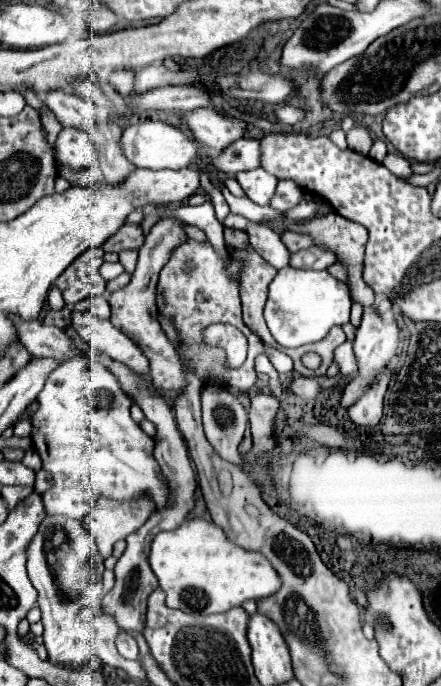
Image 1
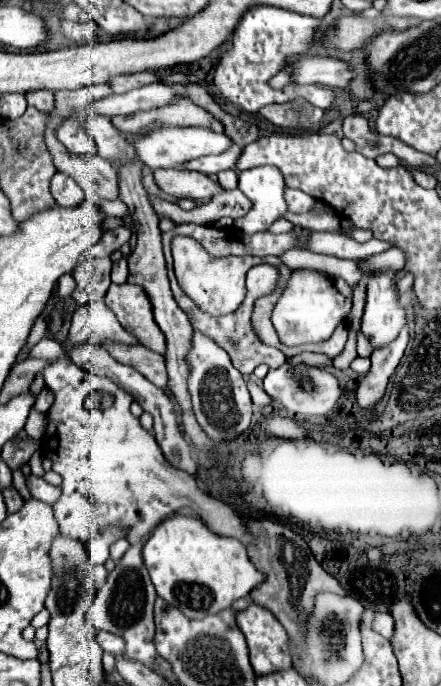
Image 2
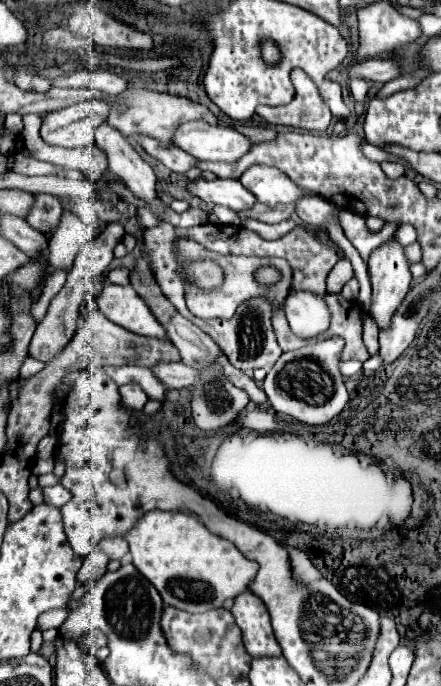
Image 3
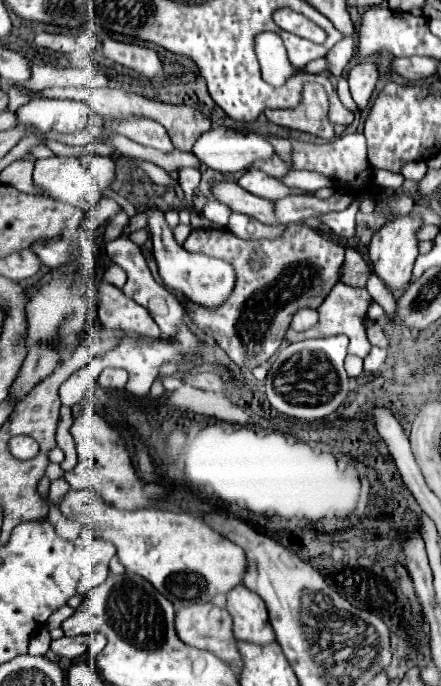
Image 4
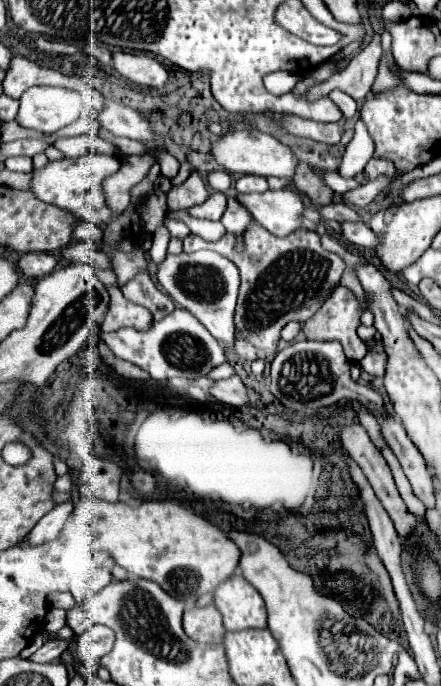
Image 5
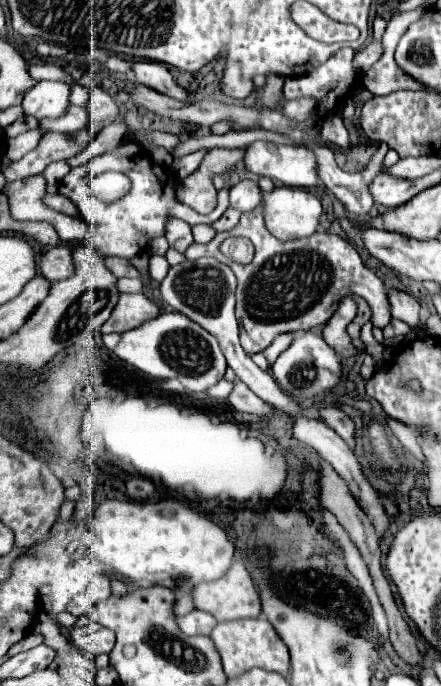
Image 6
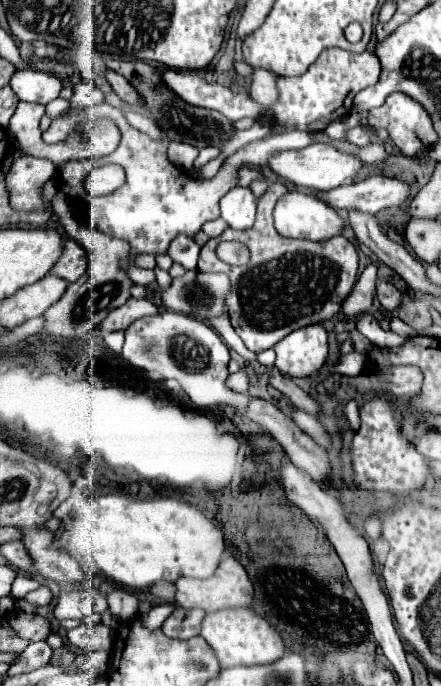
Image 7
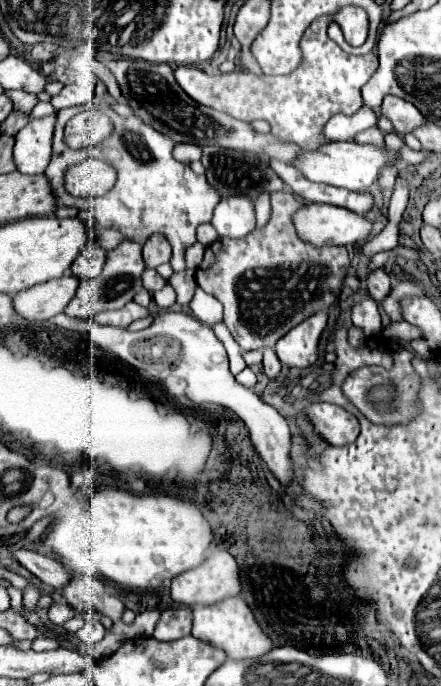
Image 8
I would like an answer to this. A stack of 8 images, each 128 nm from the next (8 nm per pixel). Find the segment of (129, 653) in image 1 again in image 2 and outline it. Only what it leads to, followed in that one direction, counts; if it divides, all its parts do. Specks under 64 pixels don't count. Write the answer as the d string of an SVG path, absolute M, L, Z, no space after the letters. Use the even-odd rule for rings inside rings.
M98 632L98 644L102 646L104 652L124 652L126 650L126 642L120 640L120 636L116 634L108 634L108 632Z

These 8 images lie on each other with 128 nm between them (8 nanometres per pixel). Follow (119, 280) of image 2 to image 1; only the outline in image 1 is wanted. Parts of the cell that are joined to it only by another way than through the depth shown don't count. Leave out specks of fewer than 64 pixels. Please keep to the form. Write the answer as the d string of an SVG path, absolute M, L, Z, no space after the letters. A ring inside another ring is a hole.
M104 262L104 264L100 266L100 274L102 274L104 280L112 280L112 278L120 276L122 272L124 272L124 268L122 268L120 262L116 262L116 264L108 264L108 262Z

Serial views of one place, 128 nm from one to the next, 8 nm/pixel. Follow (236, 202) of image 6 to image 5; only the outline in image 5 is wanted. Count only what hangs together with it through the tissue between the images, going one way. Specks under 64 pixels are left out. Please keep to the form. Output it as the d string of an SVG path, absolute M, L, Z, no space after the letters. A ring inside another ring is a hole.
M240 176L236 180L236 190L238 192L266 192L268 182L264 176Z

